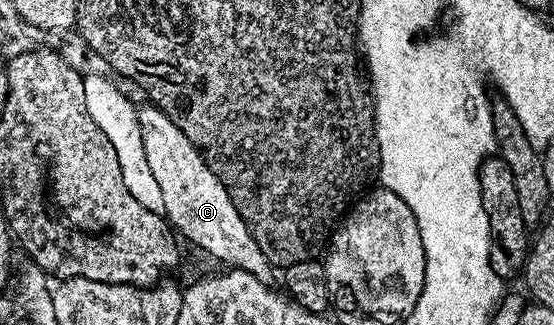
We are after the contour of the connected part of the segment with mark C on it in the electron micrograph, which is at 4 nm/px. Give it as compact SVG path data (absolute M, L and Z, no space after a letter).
M142 106L138 110L137 120L141 126L147 165L151 165L151 175L163 193L163 214L169 226L182 240L190 239L199 250L206 251L213 259L219 259L225 263L223 265L246 271L251 273L251 277L272 284L275 274L273 264L263 257L263 249L259 249L255 237L251 237L243 217L239 217L239 209L235 209L219 177L215 177L213 170L205 164L201 150L158 107Z

